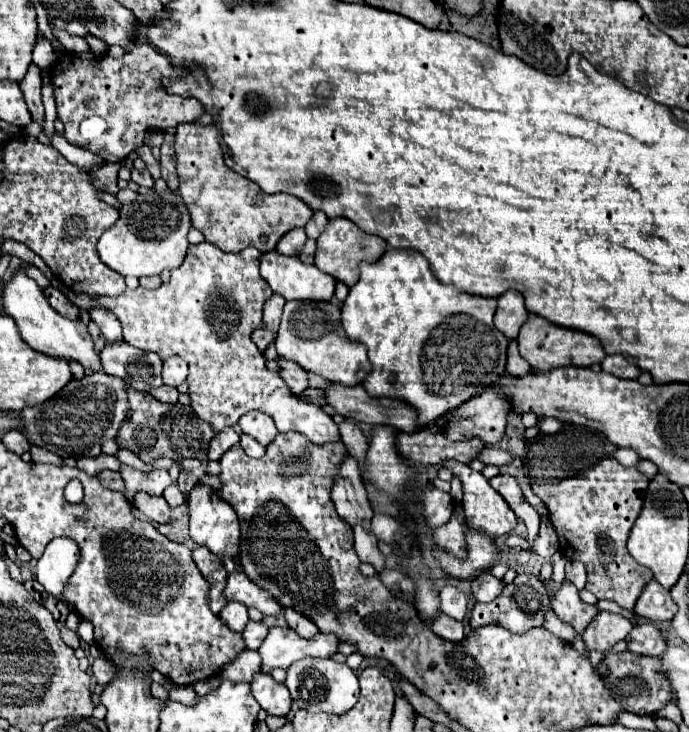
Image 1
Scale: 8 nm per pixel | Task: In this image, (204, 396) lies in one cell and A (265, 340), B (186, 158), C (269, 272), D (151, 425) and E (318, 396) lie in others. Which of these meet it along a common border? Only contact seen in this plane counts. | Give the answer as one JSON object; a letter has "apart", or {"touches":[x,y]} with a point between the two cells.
{"A":{"touches":[254,342]},"B":{"touches":[233,252]},"C":{"touches":[262,276]},"D":{"touches":[203,420]},"E":{"touches":[309,401]}}

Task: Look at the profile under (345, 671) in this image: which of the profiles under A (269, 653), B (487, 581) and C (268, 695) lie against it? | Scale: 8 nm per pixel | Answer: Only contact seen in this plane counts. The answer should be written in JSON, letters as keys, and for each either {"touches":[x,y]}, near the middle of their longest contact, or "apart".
{"A":{"touches":[308,657]},"B":"apart","C":{"touches":[288,692]}}

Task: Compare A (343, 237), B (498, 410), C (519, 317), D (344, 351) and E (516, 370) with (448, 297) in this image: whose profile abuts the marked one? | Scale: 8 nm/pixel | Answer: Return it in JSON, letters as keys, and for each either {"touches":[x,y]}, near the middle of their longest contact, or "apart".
{"A":{"touches":[366,262]},"B":{"touches":[462,403]},"C":{"touches":[494,323]},"D":{"touches":[357,341]},"E":{"touches":[506,357]}}

